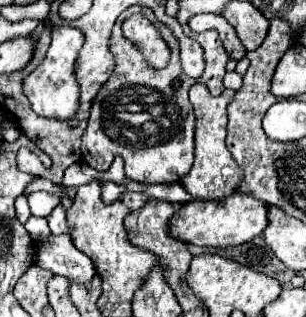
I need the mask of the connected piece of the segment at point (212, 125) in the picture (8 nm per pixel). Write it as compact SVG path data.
M194 84L190 88L190 102L196 114L196 158L192 170L182 178L182 186L186 188L192 198L206 198L206 200L222 200L230 196L238 184L242 182L244 174L242 168L234 162L232 154L228 152L224 138L226 138L226 108L234 100L236 90L226 88L220 96L212 96L204 84Z

